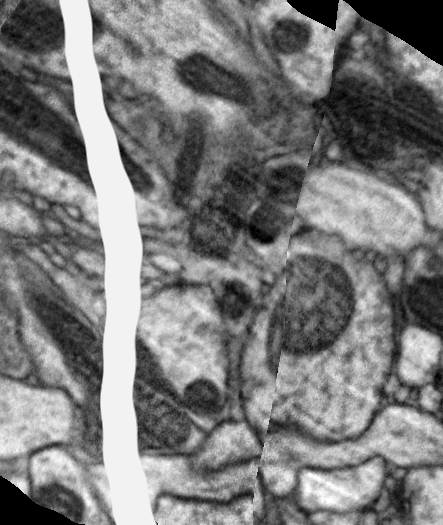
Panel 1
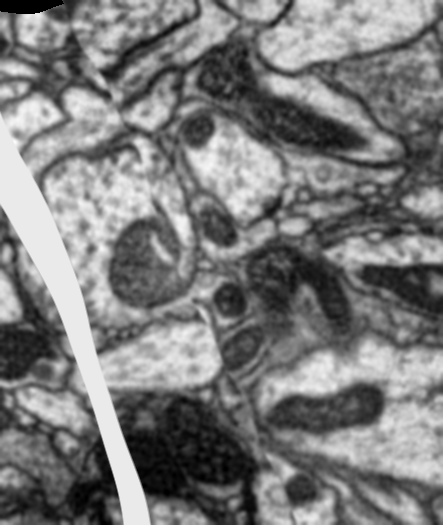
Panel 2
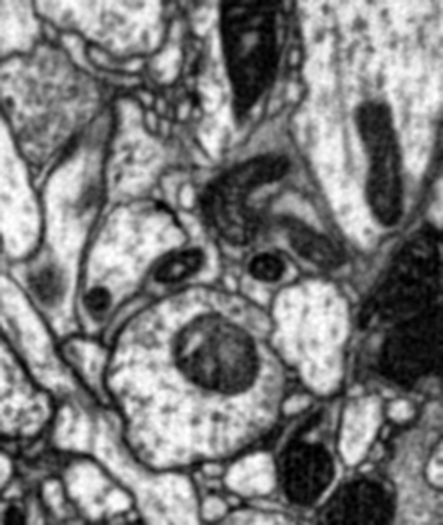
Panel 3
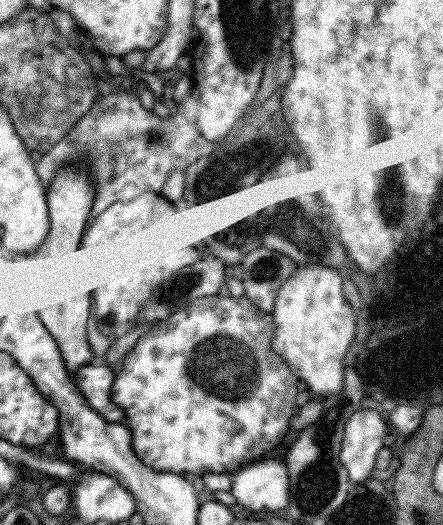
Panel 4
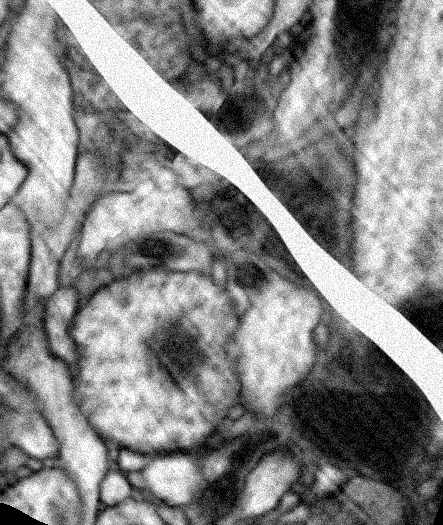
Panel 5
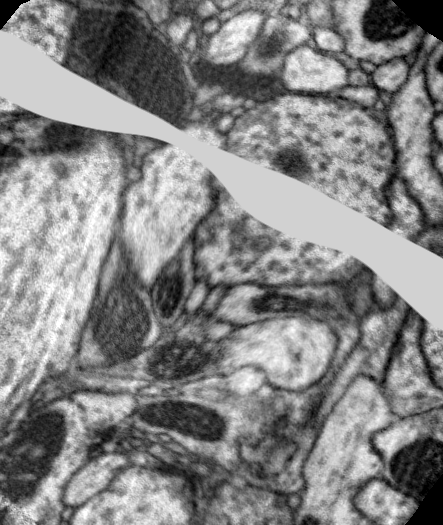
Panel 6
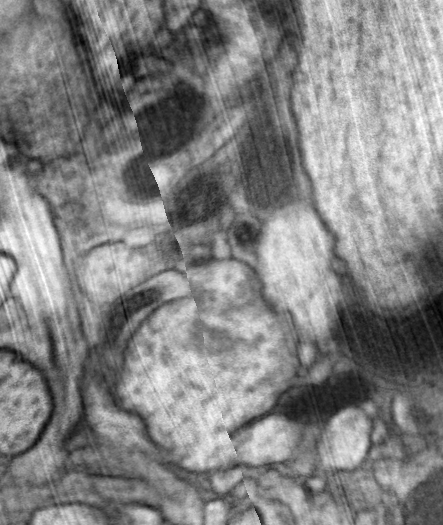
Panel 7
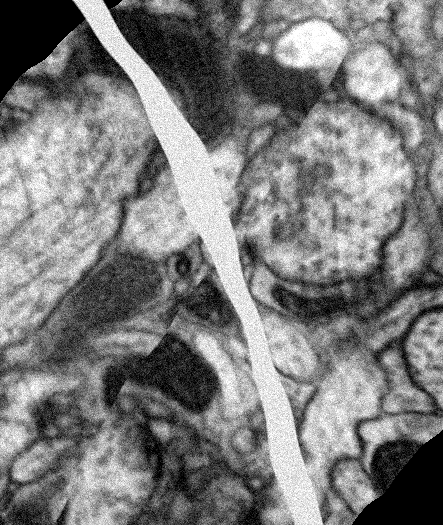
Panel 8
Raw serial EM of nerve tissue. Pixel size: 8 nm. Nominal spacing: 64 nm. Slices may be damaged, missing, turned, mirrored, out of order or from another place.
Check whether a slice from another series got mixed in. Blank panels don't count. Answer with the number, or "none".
none

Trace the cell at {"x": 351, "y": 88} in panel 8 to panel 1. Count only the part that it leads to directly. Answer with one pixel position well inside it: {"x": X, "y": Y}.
{"x": 417, "y": 362}

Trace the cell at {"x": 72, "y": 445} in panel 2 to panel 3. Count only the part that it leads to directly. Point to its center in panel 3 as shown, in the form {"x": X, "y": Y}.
{"x": 400, "y": 411}

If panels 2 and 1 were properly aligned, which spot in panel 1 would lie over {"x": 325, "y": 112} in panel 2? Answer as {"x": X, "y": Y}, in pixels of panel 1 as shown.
{"x": 54, "y": 342}

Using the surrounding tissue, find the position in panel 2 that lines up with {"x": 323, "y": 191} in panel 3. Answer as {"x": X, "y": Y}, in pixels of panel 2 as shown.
{"x": 306, "y": 350}

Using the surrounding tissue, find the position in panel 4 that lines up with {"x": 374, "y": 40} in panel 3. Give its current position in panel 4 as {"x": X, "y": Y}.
{"x": 369, "y": 24}

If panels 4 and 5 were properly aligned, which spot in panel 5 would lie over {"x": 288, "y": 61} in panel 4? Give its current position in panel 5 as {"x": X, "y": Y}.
{"x": 376, "y": 98}

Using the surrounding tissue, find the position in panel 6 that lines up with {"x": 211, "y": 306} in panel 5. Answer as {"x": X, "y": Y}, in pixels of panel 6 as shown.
{"x": 221, "y": 245}

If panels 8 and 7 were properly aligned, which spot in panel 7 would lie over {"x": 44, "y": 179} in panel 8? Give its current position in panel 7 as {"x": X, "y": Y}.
{"x": 397, "y": 189}

